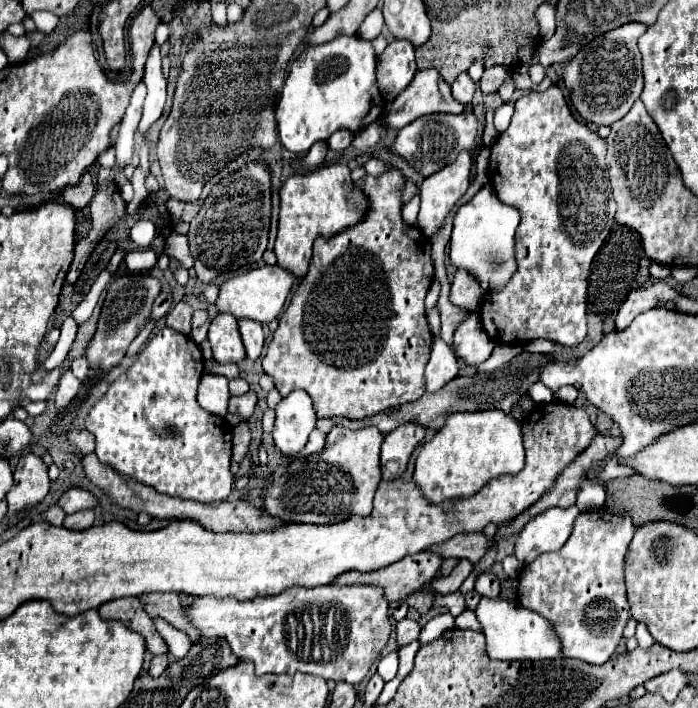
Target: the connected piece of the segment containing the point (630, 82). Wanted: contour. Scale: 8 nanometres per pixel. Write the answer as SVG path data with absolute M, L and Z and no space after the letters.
M644 23L620 25L596 39L592 39L572 61L562 69L562 79L570 91L570 99L578 115L594 125L612 125L620 121L642 93L642 55L638 51L638 37L646 31Z

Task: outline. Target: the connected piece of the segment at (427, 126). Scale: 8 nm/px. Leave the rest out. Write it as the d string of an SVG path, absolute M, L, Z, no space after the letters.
M464 111L460 115L424 115L398 131L394 143L390 145L390 153L406 159L422 177L430 177L444 165L450 165L460 151L472 151L476 147L476 135L478 119L472 111Z

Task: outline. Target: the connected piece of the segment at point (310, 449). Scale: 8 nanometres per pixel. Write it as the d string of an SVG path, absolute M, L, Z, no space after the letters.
M314 429L314 431L310 433L310 437L308 437L306 447L304 447L298 455L300 455L300 457L306 457L306 455L310 455L310 453L318 453L318 451L324 447L324 441L326 441L326 435L320 433L318 429Z

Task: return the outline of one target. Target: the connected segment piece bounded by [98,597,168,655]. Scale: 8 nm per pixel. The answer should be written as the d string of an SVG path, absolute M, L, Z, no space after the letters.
M122 597L122 599L108 601L98 609L98 613L104 621L110 621L110 619L120 621L128 629L140 633L146 639L146 647L152 655L168 653L166 641L154 629L154 623L150 615L144 611L144 605L138 601L138 597Z

